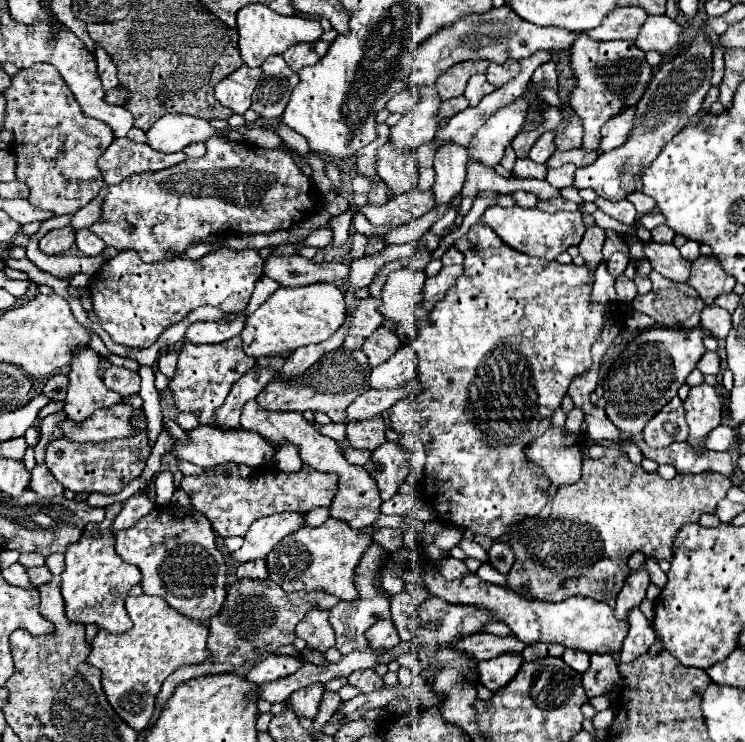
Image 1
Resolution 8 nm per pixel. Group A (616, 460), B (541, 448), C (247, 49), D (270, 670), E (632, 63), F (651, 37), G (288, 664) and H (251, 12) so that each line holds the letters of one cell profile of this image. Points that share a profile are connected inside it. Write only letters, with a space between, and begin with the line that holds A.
A
B
C H
D G
E
F

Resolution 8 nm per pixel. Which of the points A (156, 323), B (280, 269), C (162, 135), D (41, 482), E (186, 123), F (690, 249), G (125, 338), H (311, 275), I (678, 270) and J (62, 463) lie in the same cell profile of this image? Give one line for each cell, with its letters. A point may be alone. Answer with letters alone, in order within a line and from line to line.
A G
B H
C E
D
F
I
J

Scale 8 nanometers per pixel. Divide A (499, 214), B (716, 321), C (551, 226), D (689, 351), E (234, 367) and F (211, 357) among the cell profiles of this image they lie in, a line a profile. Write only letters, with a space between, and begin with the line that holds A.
A C
B
D
E F

